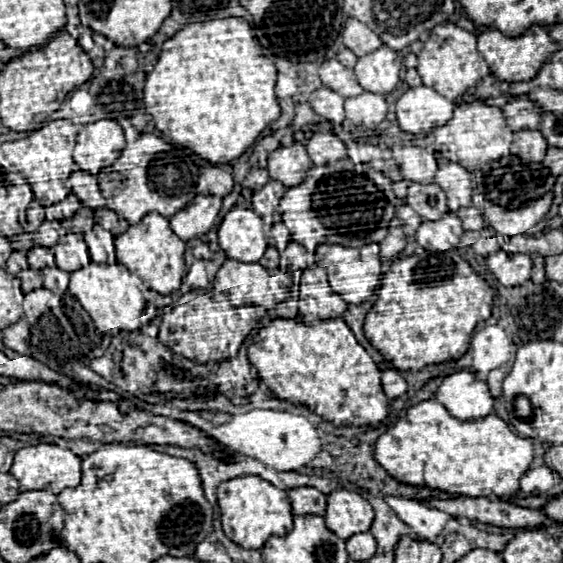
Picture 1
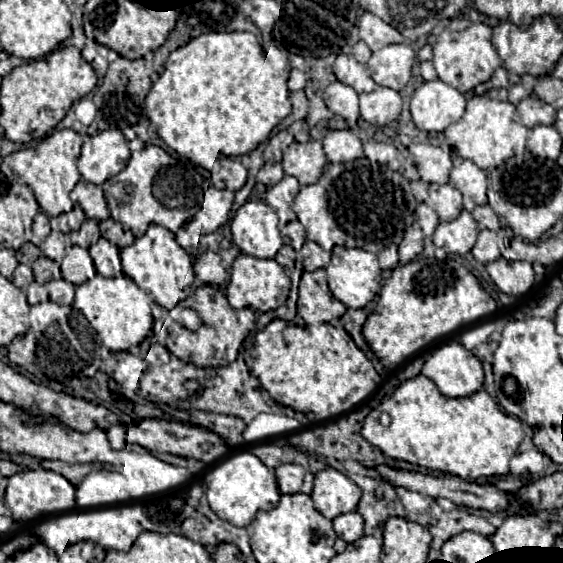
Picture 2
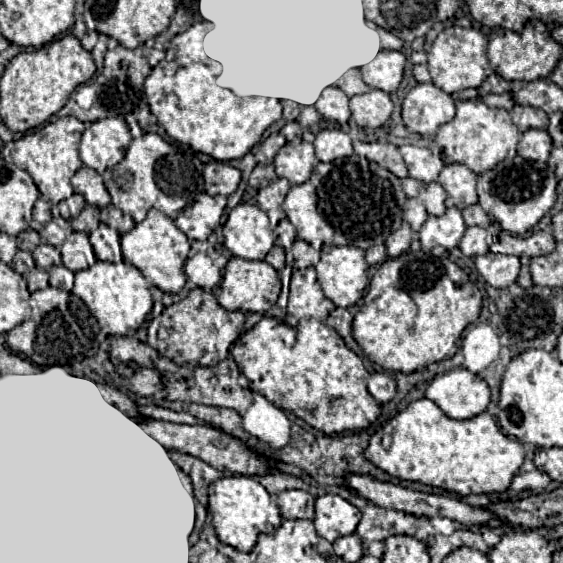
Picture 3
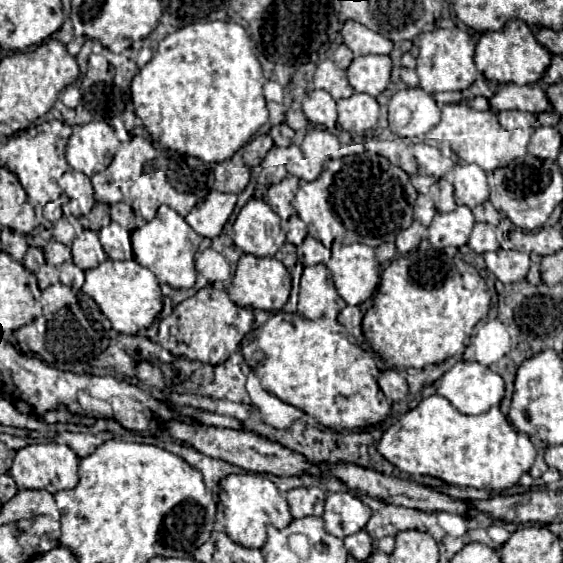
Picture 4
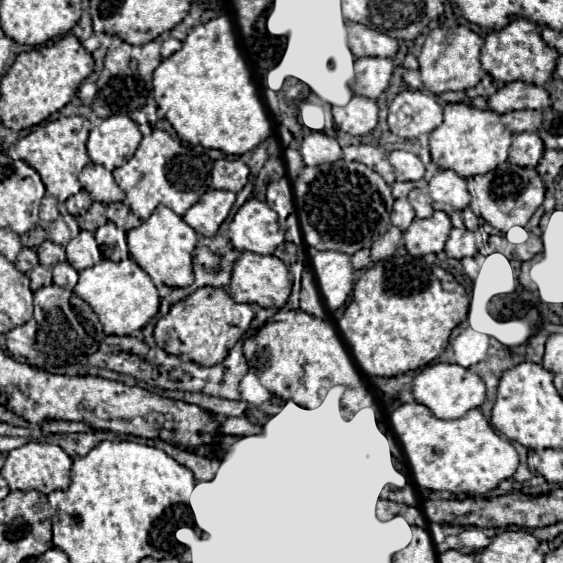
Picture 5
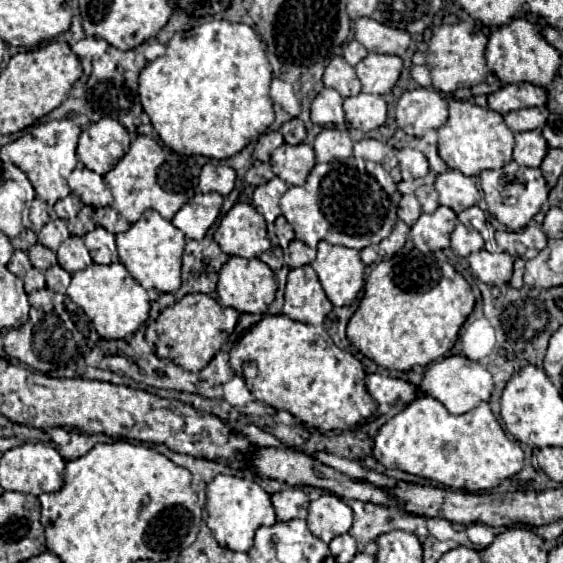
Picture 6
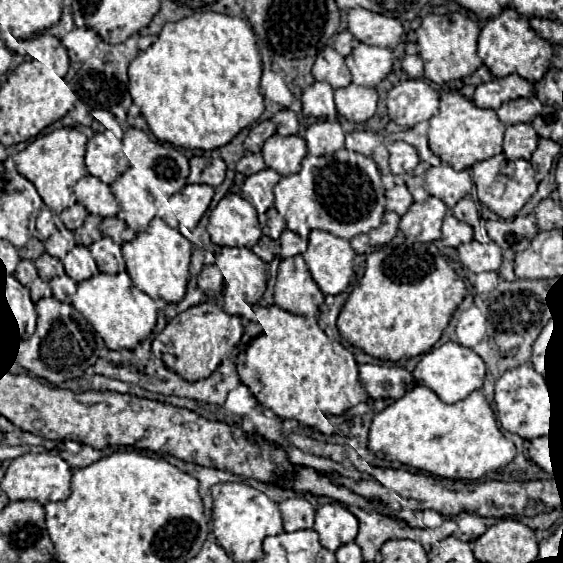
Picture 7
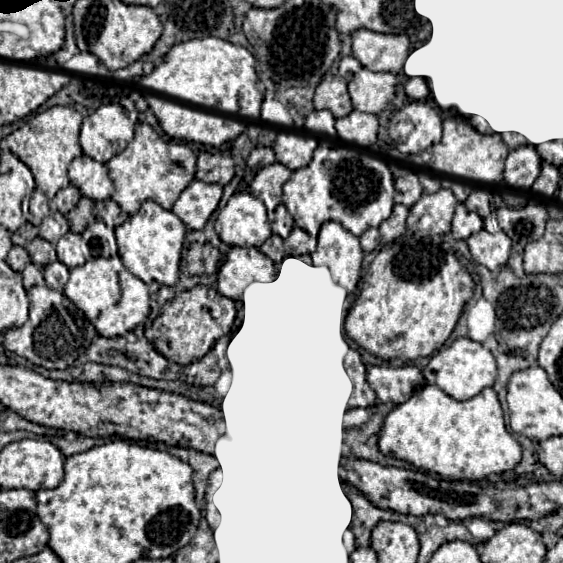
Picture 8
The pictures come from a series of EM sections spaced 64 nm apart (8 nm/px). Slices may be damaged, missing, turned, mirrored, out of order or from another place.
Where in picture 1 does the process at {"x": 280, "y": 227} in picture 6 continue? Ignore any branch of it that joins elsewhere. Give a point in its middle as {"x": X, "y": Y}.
{"x": 280, "y": 237}

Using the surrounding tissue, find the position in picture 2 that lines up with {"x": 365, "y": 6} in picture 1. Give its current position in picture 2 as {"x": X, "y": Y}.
{"x": 379, "y": 0}

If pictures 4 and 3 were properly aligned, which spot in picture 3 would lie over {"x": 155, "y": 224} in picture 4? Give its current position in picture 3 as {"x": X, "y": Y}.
{"x": 143, "y": 227}

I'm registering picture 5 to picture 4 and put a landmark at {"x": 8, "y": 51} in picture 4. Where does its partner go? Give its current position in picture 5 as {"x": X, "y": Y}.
{"x": 26, "y": 46}

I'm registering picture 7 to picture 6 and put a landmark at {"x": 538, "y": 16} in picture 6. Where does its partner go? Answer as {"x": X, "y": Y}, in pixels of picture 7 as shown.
{"x": 530, "y": 7}

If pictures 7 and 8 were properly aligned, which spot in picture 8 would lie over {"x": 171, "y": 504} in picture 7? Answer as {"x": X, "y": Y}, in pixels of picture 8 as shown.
{"x": 164, "y": 491}

